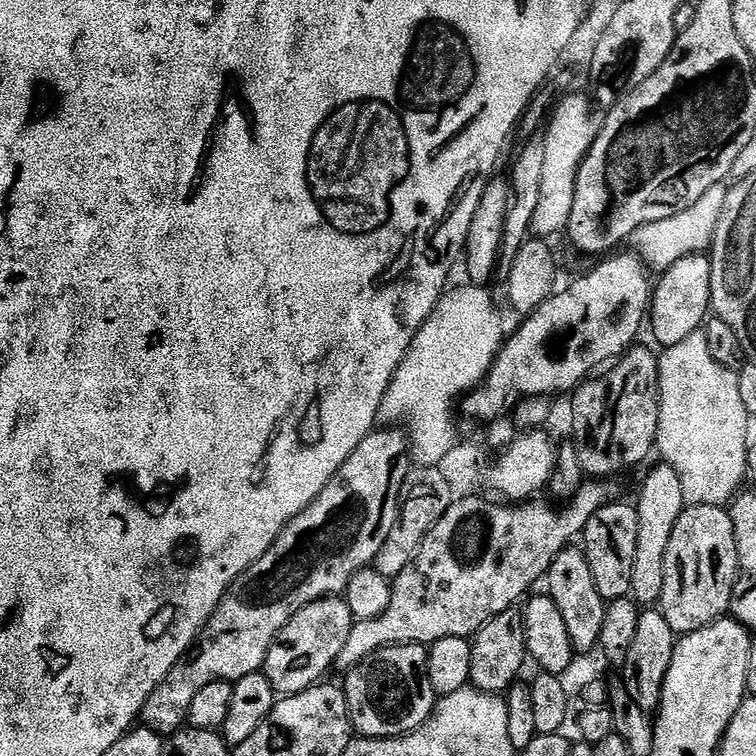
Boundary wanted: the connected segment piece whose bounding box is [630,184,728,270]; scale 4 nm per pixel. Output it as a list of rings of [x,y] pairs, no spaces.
[[[719,184],[706,190],[706,194],[702,194],[702,198],[694,202],[694,206],[690,206],[690,210],[682,210],[682,214],[674,214],[674,218],[662,218],[662,222],[643,224],[630,237],[630,244],[636,247],[633,248],[635,255],[639,256],[649,269],[663,270],[674,266],[674,262],[687,256],[707,253],[711,249],[718,218],[722,218],[727,197],[728,188],[724,184]]]

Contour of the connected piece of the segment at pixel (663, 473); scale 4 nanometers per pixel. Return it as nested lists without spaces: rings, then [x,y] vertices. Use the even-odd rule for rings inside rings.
[[[660,462],[657,465],[640,490],[640,501],[634,504],[638,514],[638,554],[634,554],[631,599],[641,606],[659,605],[662,582],[666,582],[666,550],[670,547],[670,534],[674,534],[674,526],[686,507],[678,474],[668,464]]]

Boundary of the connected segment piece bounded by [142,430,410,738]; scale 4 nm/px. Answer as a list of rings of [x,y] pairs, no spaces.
[[[373,430],[371,434],[362,442],[358,442],[358,446],[354,450],[354,454],[350,454],[350,458],[346,458],[346,462],[342,462],[342,466],[334,474],[334,478],[330,478],[330,482],[316,496],[316,500],[306,510],[299,512],[297,516],[290,521],[283,530],[280,531],[279,538],[270,546],[270,550],[266,554],[262,554],[262,558],[258,558],[258,562],[254,562],[247,570],[237,578],[228,588],[228,593],[220,600],[220,605],[214,610],[214,614],[209,618],[206,627],[200,631],[199,637],[194,647],[189,651],[183,660],[179,660],[170,670],[170,674],[165,680],[159,684],[154,690],[154,694],[150,694],[150,698],[146,702],[142,713],[143,727],[150,729],[152,732],[159,734],[161,737],[168,738],[179,732],[185,727],[188,719],[188,711],[190,710],[190,702],[194,702],[194,697],[198,695],[198,690],[210,686],[210,682],[218,682],[219,680],[237,681],[246,678],[246,674],[254,674],[263,669],[266,662],[266,654],[270,650],[270,646],[278,638],[278,634],[286,626],[286,622],[290,622],[290,618],[294,618],[294,614],[298,614],[298,610],[302,610],[308,604],[312,604],[315,600],[325,598],[336,598],[341,594],[347,593],[350,578],[354,578],[354,574],[358,574],[358,570],[375,565],[378,550],[382,550],[382,546],[386,542],[386,538],[390,538],[390,530],[394,530],[396,520],[400,516],[400,505],[404,495],[404,483],[410,471],[410,440],[407,435],[404,436],[400,432],[380,432],[381,430]]]

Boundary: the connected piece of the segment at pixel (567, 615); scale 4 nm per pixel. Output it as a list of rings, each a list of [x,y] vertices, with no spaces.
[[[569,546],[558,554],[558,558],[554,558],[554,562],[548,567],[547,584],[547,595],[551,596],[554,606],[558,606],[558,611],[566,621],[566,630],[570,633],[573,649],[577,653],[595,649],[602,634],[606,602],[602,594],[598,594],[598,586],[594,586],[594,574],[590,574],[590,562],[583,547]]]

